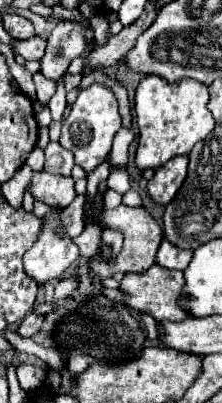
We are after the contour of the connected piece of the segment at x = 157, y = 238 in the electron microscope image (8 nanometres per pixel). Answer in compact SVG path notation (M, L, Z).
M119 205L117 209L113 211L103 211L101 213L101 221L107 229L115 229L119 233L123 233L125 237L125 243L123 243L123 249L119 251L119 255L113 259L113 261L101 261L99 257L95 259L89 259L89 269L99 277L99 279L105 279L105 277L113 277L115 273L143 273L147 271L153 263L155 263L155 255L157 255L157 249L161 245L161 227L159 223L143 209L143 207L127 207L127 205Z

